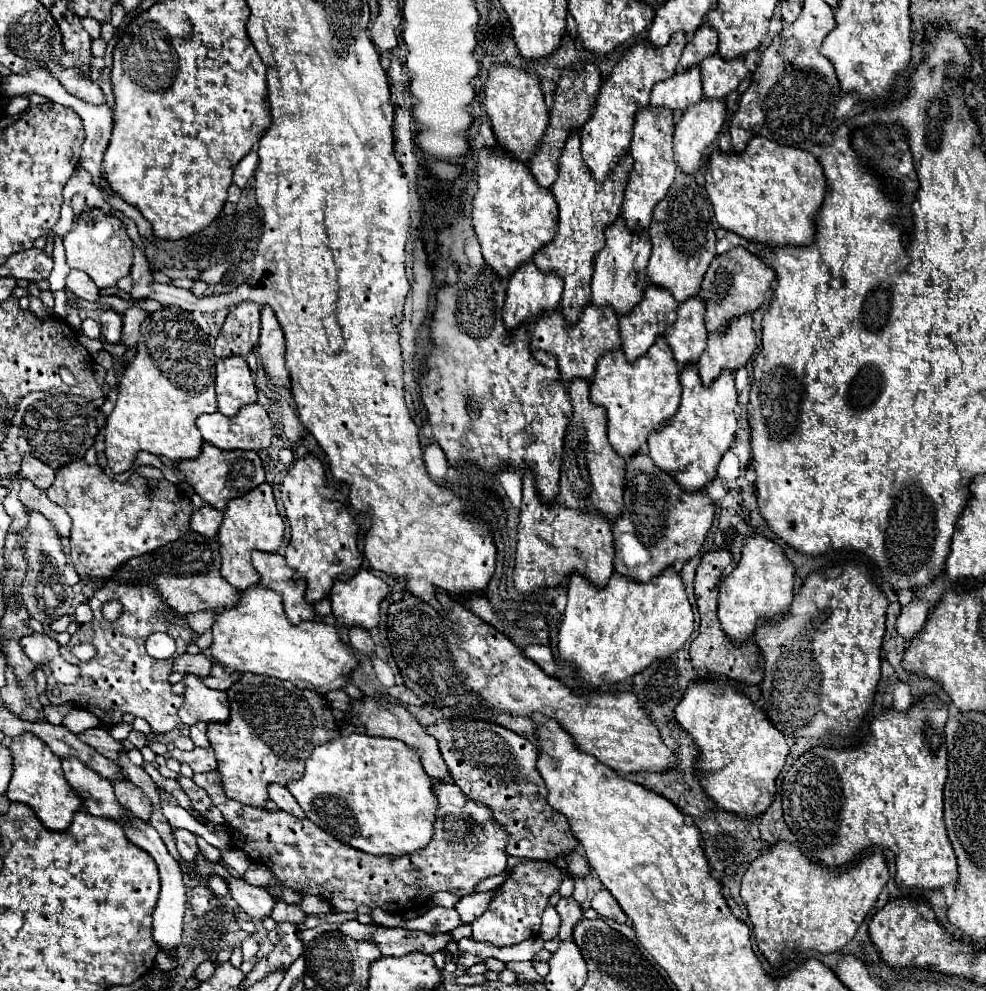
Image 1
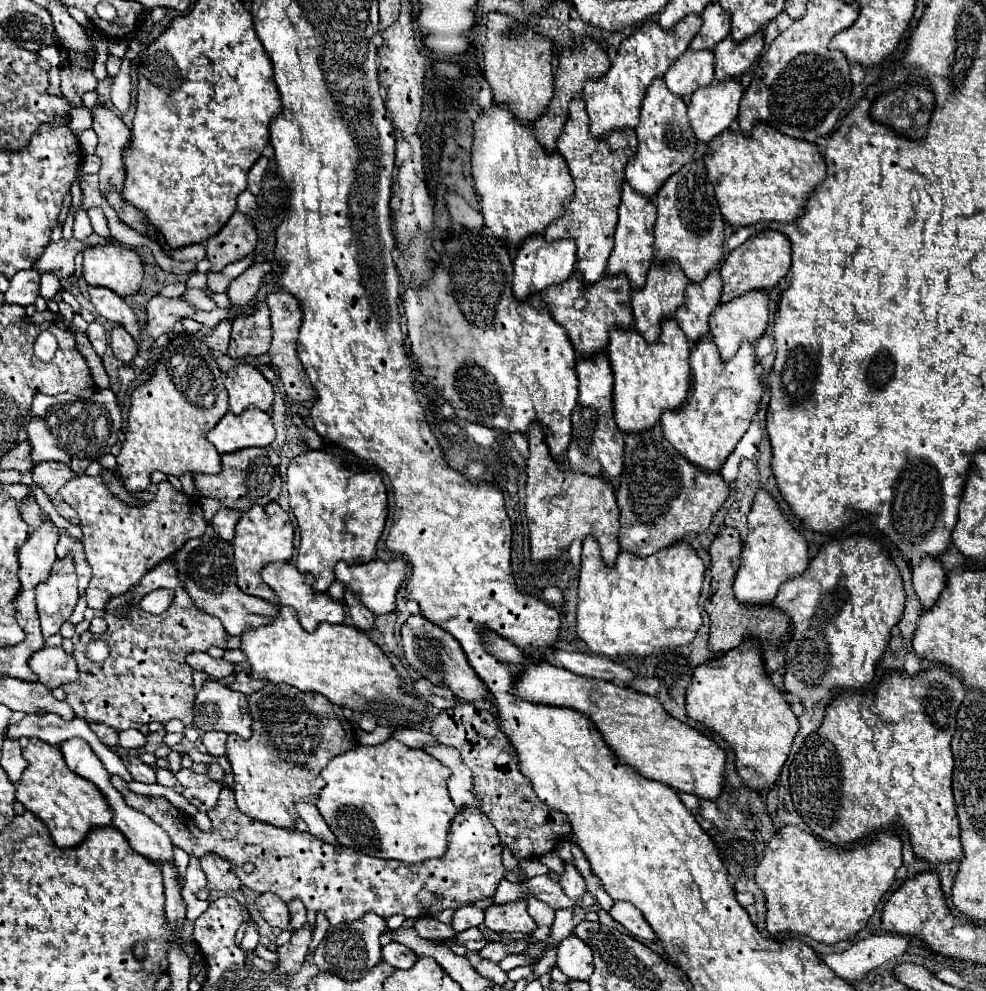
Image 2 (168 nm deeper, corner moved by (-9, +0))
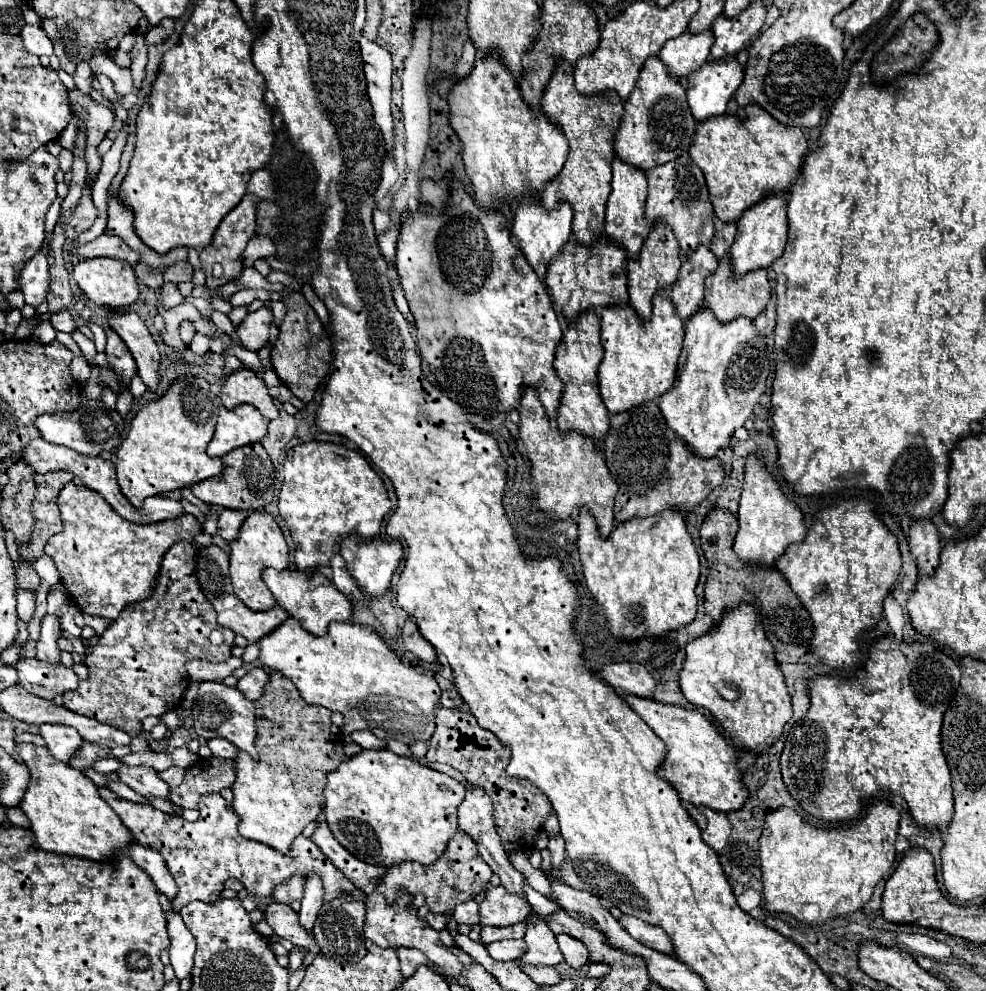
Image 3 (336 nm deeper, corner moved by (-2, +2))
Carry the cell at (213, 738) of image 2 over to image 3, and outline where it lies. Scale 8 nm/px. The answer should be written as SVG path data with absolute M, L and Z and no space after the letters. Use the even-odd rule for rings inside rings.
M208 740L208 748L212 750L212 754L214 756L220 756L220 758L230 758L230 760L234 760L236 758L236 754L238 754L238 750L236 750L236 746L232 746L230 742L224 742L224 740Z

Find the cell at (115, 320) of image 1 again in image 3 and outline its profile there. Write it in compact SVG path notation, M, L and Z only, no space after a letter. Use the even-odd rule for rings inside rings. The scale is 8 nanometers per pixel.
M106 328L106 340L104 354L108 358L108 368L96 366L91 369L89 379L82 386L80 407L90 398L100 400L104 388L110 388L114 394L122 388L130 388L130 380L136 374L136 362L130 350L112 328Z

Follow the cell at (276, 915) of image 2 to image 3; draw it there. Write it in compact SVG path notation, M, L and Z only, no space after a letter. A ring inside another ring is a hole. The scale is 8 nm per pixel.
M278 902L270 904L264 912L264 920L272 926L272 930L280 938L290 940L294 946L308 948L314 954L320 952L320 946L318 946L316 938L300 924L298 914L288 904L278 904Z

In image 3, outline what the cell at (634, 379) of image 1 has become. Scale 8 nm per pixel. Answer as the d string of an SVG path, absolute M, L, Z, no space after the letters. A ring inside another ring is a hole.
M658 290L652 298L652 316L648 320L632 314L632 308L624 304L606 306L600 310L600 324L604 358L598 368L598 388L606 408L612 414L630 410L646 400L656 400L660 394L670 390L682 350L684 322L676 314L666 290Z

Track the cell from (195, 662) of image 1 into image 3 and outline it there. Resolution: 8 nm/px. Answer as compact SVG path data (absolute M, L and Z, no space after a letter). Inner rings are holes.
M228 658L226 662L218 662L218 664L212 664L212 662L204 662L204 660L190 660L186 662L186 670L188 670L188 676L190 680L194 682L216 682L216 680L224 680L226 676L230 676L236 668L242 666L242 658Z

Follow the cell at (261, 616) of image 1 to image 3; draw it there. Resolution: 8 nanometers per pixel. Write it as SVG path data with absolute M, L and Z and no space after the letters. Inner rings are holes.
M288 618L258 644L260 662L290 678L306 702L344 716L344 734L370 730L382 740L394 738L406 746L432 738L434 712L440 700L438 682L434 676L406 664L372 626L332 622L328 634L314 636L300 622Z

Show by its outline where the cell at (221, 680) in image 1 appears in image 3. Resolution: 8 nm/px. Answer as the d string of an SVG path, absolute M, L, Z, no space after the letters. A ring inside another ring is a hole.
M252 668L244 678L240 678L236 688L240 688L240 692L246 698L258 700L264 694L264 686L268 684L268 680L270 680L270 674L264 668Z

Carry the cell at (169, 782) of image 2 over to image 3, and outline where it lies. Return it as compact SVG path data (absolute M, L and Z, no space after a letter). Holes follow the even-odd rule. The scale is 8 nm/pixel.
M172 766L172 768L164 770L164 772L160 772L158 776L160 776L164 782L168 782L168 786L176 788L176 786L180 786L180 782L182 782L182 778L184 778L184 770L178 768L178 766Z

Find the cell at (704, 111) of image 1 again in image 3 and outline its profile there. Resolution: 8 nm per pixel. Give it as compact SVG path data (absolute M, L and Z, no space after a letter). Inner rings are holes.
M736 56L708 60L688 76L688 104L698 122L726 112L726 104L742 84L744 68Z

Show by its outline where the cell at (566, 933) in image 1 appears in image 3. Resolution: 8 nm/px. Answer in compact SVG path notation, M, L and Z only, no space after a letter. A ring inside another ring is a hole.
M550 836L548 850L552 852L552 866L560 866L564 862L564 840L562 836Z

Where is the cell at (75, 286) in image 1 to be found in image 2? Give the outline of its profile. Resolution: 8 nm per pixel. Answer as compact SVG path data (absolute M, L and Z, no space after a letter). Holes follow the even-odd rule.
M87 286L89 292L89 300L95 306L95 310L111 320L117 322L119 326L123 326L137 342L141 340L139 336L139 324L137 324L137 316L133 314L133 310L125 304L125 300L121 296L117 296L115 292L109 292L103 286Z

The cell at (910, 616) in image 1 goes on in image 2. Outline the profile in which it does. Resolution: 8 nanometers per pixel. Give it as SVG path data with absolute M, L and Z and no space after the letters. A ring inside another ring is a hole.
M925 558L913 570L913 590L921 602L921 610L927 612L935 606L945 588L945 570L939 558Z

